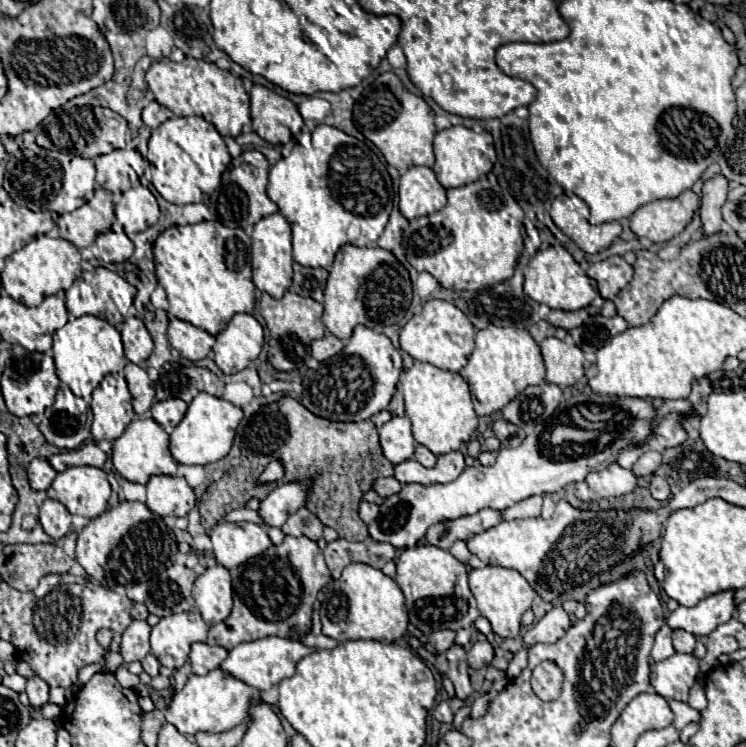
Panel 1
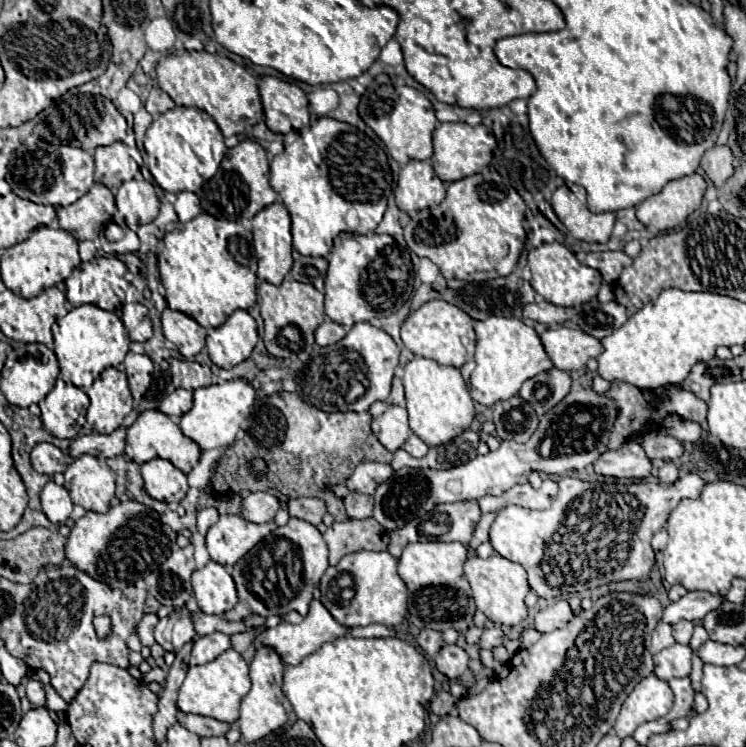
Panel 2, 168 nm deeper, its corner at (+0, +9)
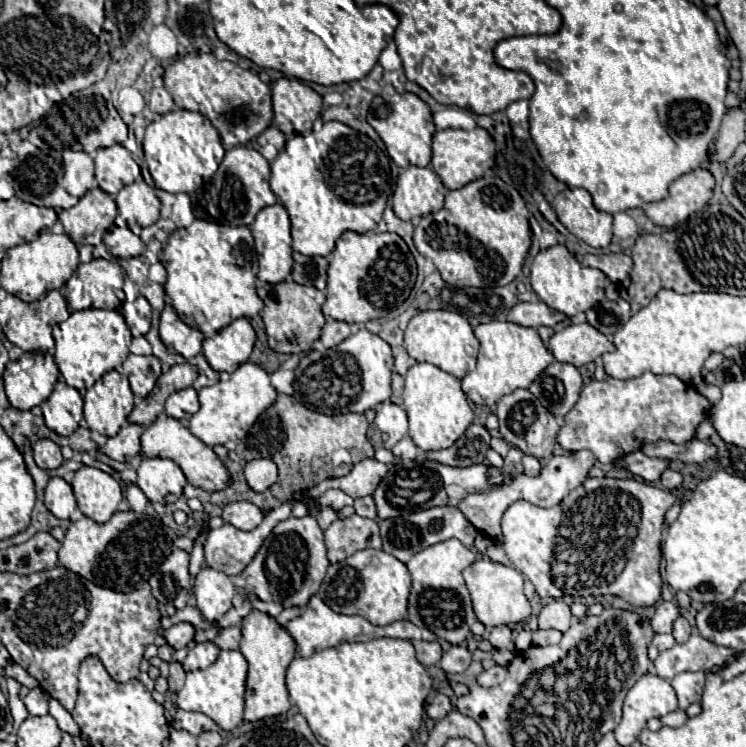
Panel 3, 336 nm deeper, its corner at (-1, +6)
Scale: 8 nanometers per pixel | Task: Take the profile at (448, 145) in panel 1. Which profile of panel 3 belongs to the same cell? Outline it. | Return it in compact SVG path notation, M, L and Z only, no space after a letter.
M474 127L472 131L442 129L434 133L432 169L438 173L446 189L462 189L470 181L476 181L478 177L482 177L484 171L494 165L494 155L496 155L494 139L482 127Z

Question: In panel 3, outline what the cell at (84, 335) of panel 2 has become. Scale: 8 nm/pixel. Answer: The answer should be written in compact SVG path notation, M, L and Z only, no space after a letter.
M84 309L72 313L66 321L52 328L55 341L54 361L61 375L70 387L76 387L84 393L98 377L108 373L110 369L120 369L124 359L128 357L128 347L132 341L132 333L118 311L104 309Z

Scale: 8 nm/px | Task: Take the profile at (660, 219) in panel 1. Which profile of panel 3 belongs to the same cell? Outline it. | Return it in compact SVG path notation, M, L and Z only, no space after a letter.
M694 169L670 185L670 195L662 201L646 203L644 213L660 227L674 227L702 209L714 191L714 177L708 169Z

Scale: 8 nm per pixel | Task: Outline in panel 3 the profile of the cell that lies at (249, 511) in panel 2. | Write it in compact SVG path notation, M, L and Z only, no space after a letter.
M238 501L238 503L224 505L222 519L224 519L224 523L230 523L240 531L250 531L262 523L264 515L256 505L248 503L248 501Z

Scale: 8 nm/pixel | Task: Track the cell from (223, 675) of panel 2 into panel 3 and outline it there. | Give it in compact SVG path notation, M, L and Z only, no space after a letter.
M220 651L220 657L208 667L186 673L186 685L178 691L176 705L186 711L200 711L208 715L224 731L232 731L244 713L244 689L246 689L246 659L240 651Z

